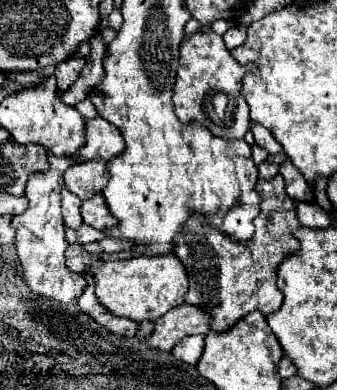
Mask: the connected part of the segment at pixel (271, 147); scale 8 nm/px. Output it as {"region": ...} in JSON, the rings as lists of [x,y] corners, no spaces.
{"region":[[[251,125],[251,131],[253,131],[253,135],[255,135],[255,143],[257,143],[261,149],[265,149],[269,155],[277,155],[277,153],[283,151],[281,145],[277,145],[277,141],[273,139],[273,135],[271,135],[263,125]]]}

